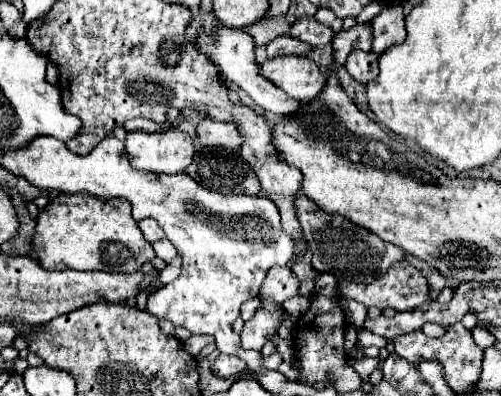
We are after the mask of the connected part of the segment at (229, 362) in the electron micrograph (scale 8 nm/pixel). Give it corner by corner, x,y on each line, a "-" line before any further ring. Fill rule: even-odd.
220,354
212,366
216,370
216,374
220,378
228,378
228,376
234,376
238,372
242,372
246,366
244,366
244,360
240,358
232,358
232,356
226,356
226,354

